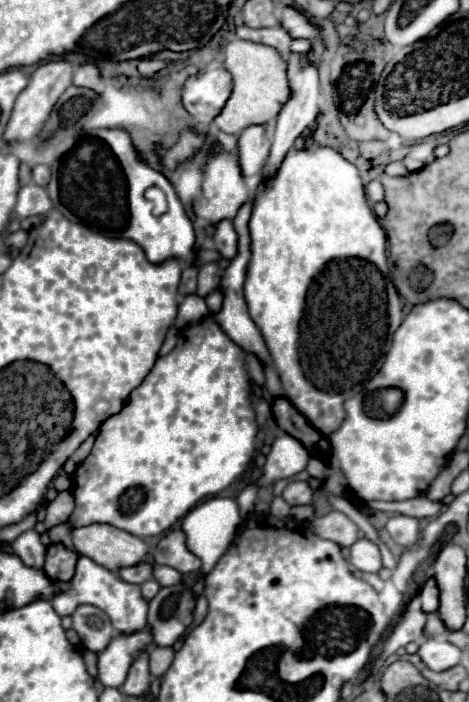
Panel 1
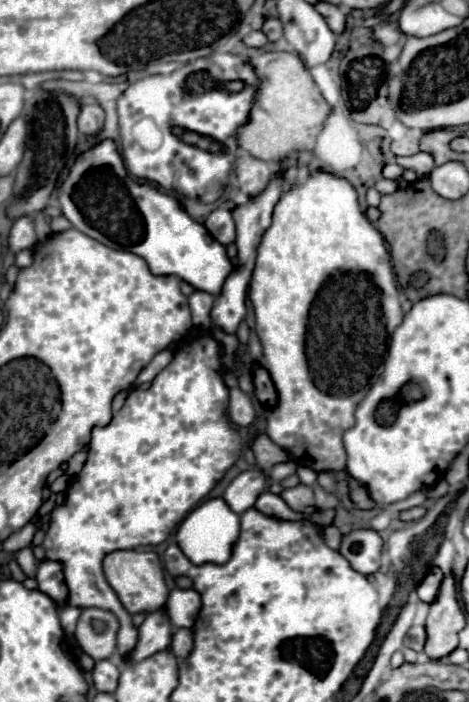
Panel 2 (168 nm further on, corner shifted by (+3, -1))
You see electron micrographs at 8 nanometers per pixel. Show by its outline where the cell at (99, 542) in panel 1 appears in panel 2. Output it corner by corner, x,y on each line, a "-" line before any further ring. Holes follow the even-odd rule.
118,549
104,557
104,575
110,587
118,593
122,605
130,613
158,609
158,605
166,603
168,589
164,585
164,569
160,557
154,551
136,551
136,549

